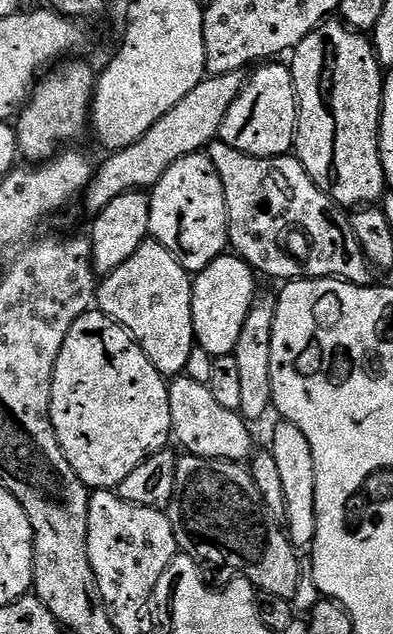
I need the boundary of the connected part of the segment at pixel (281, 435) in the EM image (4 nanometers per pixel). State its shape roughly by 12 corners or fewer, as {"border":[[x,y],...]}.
{"border":[[277,421],[271,450],[294,548],[315,537],[315,457],[299,425]]}

